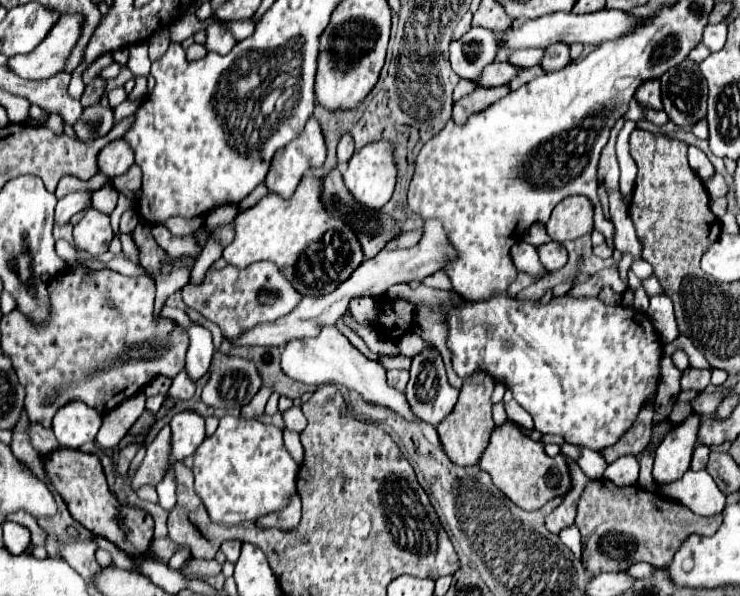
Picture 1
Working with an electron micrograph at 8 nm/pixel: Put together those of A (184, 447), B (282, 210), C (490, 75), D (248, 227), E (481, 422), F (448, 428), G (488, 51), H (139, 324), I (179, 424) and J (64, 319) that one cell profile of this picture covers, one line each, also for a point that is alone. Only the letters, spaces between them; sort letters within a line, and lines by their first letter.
A I
B D
C
E F
G
H J

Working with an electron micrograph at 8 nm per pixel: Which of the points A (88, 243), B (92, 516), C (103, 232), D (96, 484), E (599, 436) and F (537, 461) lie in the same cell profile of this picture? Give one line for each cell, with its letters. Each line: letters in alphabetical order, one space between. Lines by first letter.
A C
B D
E
F

